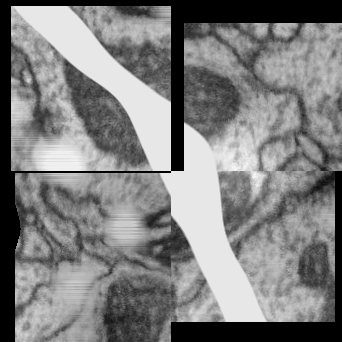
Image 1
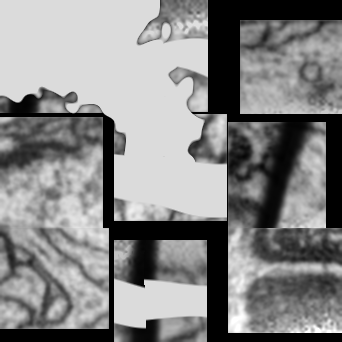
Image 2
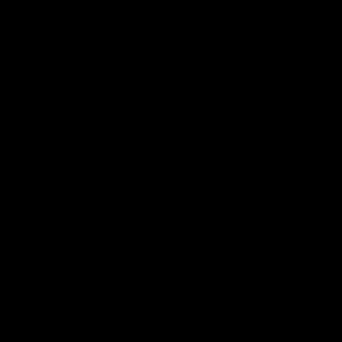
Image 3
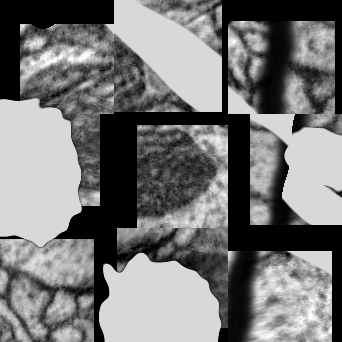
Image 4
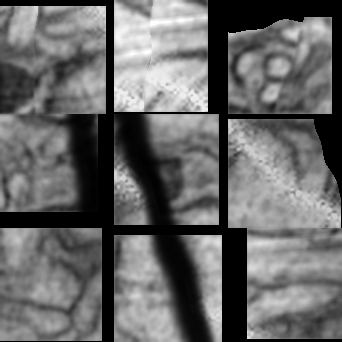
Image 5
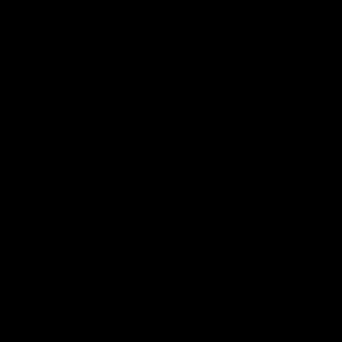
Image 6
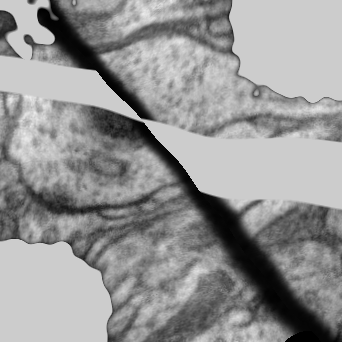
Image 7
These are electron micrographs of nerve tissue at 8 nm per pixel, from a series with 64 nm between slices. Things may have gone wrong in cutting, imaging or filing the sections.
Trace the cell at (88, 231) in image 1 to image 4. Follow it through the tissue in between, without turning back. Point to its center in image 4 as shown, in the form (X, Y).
(29, 301)

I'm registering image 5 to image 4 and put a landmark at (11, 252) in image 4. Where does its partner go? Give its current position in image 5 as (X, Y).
(157, 331)

